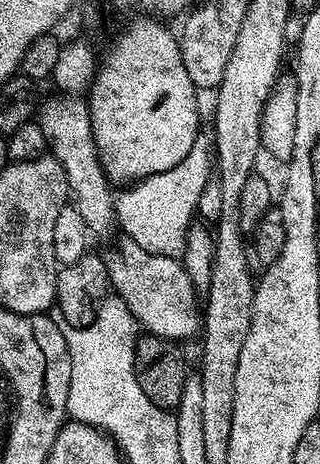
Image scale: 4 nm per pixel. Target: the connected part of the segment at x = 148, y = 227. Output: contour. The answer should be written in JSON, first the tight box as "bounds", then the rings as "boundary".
{"bounds":[116,131,214,257],"boundary":[[[201,131],[190,154],[186,154],[178,166],[170,166],[170,170],[162,170],[162,174],[150,174],[145,180],[137,180],[116,196],[116,224],[127,239],[138,242],[138,246],[151,256],[179,257],[183,253],[186,234],[200,206],[202,190],[206,190],[208,181],[214,176],[213,148],[211,131]]]}

